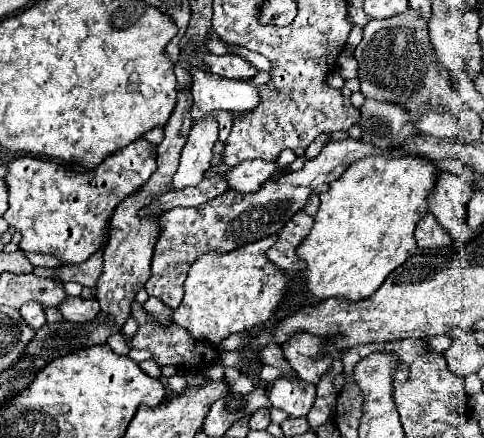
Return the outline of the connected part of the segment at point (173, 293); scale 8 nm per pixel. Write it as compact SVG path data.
M361 138L331 140L325 144L319 156L307 160L299 172L287 172L277 182L267 180L257 192L243 194L237 190L225 190L221 196L213 198L211 202L205 202L203 206L167 210L167 214L161 214L157 218L159 236L157 246L153 250L151 276L145 284L147 293L149 296L161 298L169 308L179 306L183 298L183 282L195 258L199 258L207 250L229 252L243 244L277 234L285 226L287 218L291 218L291 214L303 208L311 192L325 190L335 178L339 178L351 166L351 162L381 154L383 150L379 150L369 142L363 142Z

